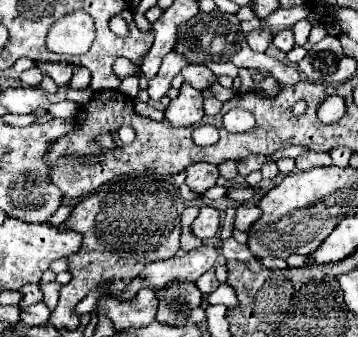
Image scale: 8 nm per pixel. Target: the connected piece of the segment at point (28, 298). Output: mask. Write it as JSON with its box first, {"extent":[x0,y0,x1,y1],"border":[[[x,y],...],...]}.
{"extent":[20,283,42,307],"border":[[[40,283],[24,285],[24,287],[20,289],[20,291],[24,293],[24,299],[22,299],[20,307],[28,307],[28,305],[32,305],[32,303],[38,303],[38,301],[42,301],[42,291],[40,291]]]}

